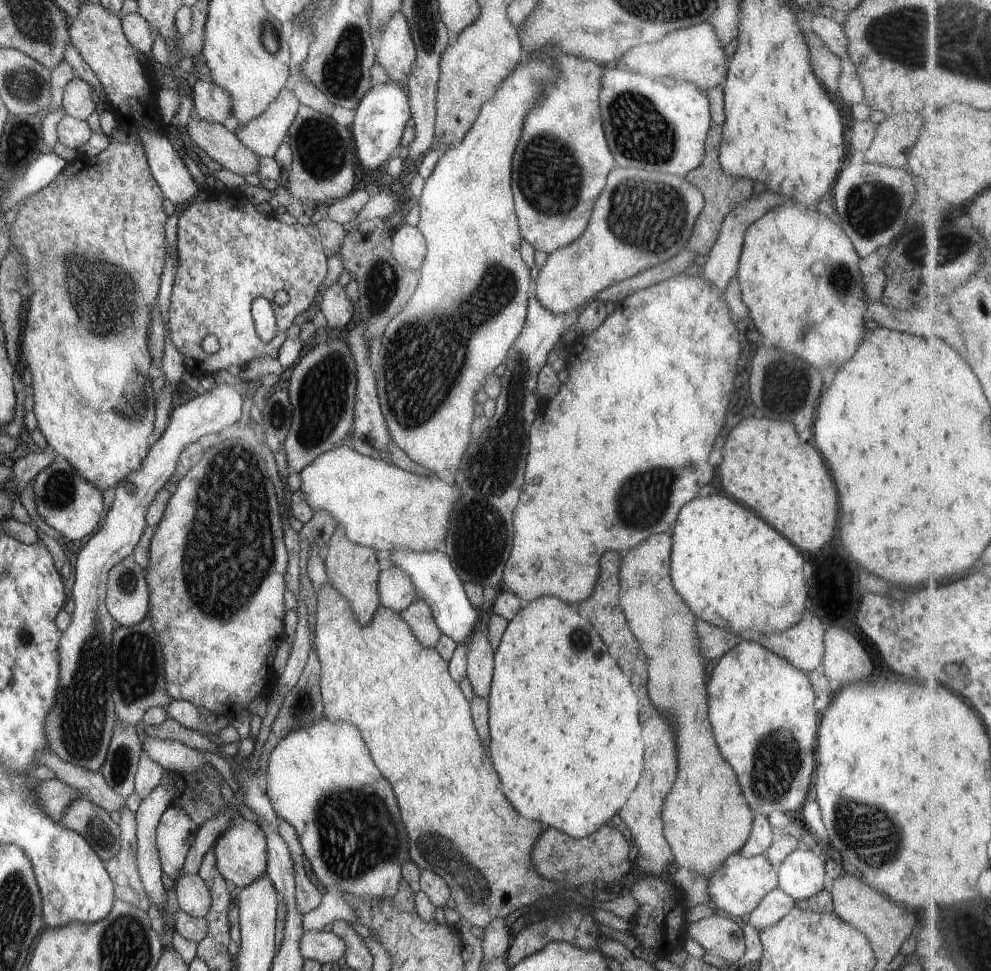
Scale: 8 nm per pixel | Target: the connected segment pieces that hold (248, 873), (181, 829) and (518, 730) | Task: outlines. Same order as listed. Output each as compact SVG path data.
M237 816L233 820L233 824L221 834L223 836L219 836L212 844L213 854L215 854L215 868L227 882L235 884L237 888L245 888L265 872L267 866L265 834L261 828L258 828L257 823L247 821L243 816Z
M169 805L159 817L155 842L163 874L175 881L199 826L181 808Z
M543 595L524 604L515 616L508 620L507 626L501 635L499 644L493 654L493 670L488 704L488 728L489 728L489 754L491 764L499 776L499 788L503 796L509 800L509 804L515 808L519 816L526 820L541 823L545 828L553 827L564 835L579 837L587 836L600 826L605 825L610 818L625 804L629 795L633 792L643 768L644 742L639 726L639 710L637 697L629 687L629 679L621 674L617 664L607 654L607 646L594 626L578 611L573 610L568 603L557 597Z

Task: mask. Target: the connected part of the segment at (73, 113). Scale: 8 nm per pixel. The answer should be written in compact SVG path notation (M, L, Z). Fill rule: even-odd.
M75 76L65 84L61 106L65 115L85 121L95 110L91 91L92 88L84 80Z

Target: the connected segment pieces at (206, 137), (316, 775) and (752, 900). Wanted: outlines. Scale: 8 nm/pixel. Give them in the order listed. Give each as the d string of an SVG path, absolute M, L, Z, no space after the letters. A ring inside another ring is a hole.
M191 114L185 130L196 146L225 170L241 176L257 172L259 157L239 142L230 125L205 122Z
M325 718L307 726L302 724L297 730L289 730L275 744L267 764L265 791L271 808L295 830L317 880L327 890L343 894L382 899L393 896L402 877L401 864L410 860L407 858L407 836L391 788L371 760L357 726L347 721L329 722Z
M737 852L727 856L721 868L717 868L709 876L706 892L709 896L709 904L715 909L731 914L733 919L743 921L744 917L759 904L761 898L777 886L776 869L765 856L761 854L745 858Z

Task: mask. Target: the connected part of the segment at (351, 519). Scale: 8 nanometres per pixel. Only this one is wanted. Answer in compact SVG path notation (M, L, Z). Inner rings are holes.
M335 445L299 472L299 490L314 512L329 514L353 544L375 550L409 550L433 552L443 548L453 500L461 494L452 479L417 476L355 452L347 446Z

